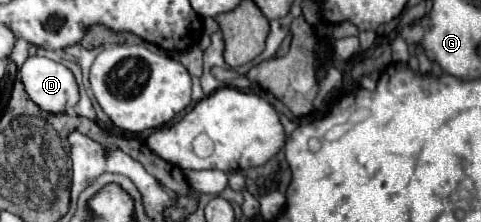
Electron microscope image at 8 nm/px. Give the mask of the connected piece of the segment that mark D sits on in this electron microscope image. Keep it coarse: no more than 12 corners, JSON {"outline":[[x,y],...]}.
{"outline":[[30,56],[20,80],[48,114],[80,100],[70,68]]}

